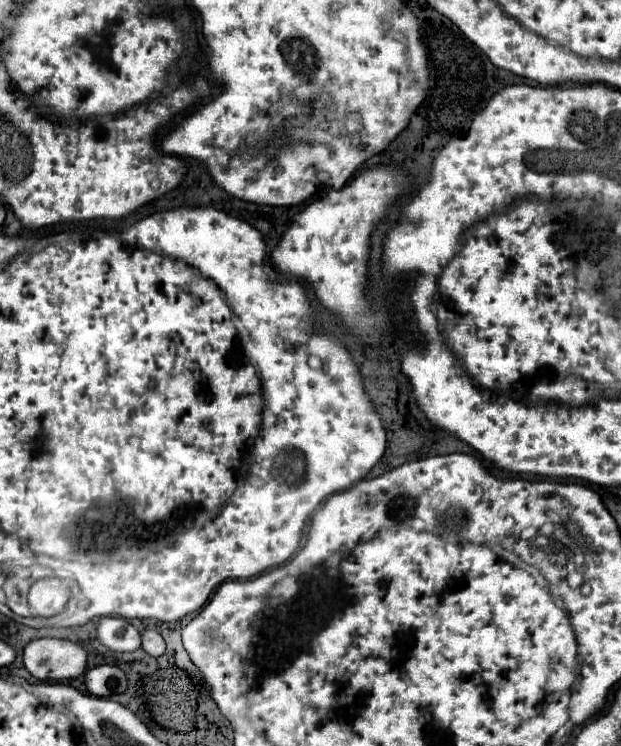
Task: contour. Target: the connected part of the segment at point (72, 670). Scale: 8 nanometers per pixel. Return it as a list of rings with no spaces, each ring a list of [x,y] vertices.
[[[36,639],[24,649],[24,667],[38,681],[76,679],[86,671],[86,651],[64,639]]]

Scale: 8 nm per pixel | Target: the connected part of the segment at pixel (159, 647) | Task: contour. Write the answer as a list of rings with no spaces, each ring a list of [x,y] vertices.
[[[150,629],[150,631],[144,631],[142,633],[142,649],[152,655],[152,657],[160,657],[164,651],[166,651],[166,645],[164,645],[164,639],[158,631]]]

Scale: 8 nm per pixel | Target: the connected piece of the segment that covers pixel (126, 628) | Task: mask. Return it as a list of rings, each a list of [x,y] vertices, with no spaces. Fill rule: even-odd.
[[[100,617],[96,623],[96,637],[112,651],[136,651],[140,647],[138,629],[122,617]]]

